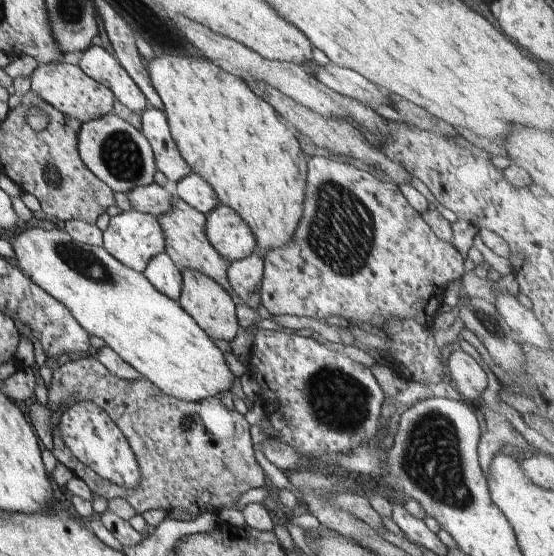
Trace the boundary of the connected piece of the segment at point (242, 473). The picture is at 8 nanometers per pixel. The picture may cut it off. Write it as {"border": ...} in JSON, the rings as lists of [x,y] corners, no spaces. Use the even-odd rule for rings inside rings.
{"border":[[[93,356],[80,358],[78,361],[64,359],[57,362],[53,366],[53,378],[46,388],[48,390],[48,406],[52,412],[62,408],[63,402],[68,406],[75,404],[75,402],[81,402],[81,400],[95,402],[119,426],[123,436],[127,438],[135,458],[137,458],[141,474],[139,486],[135,486],[135,488],[117,486],[111,481],[104,481],[91,468],[77,460],[71,454],[71,450],[65,446],[65,442],[61,440],[61,434],[55,427],[52,433],[54,442],[52,453],[58,462],[62,462],[74,472],[75,477],[87,484],[94,496],[104,496],[107,500],[117,496],[124,498],[140,515],[148,510],[153,510],[153,508],[159,508],[159,510],[166,511],[167,518],[181,520],[181,518],[173,518],[172,513],[176,509],[183,509],[188,517],[187,520],[191,520],[203,512],[218,515],[224,507],[233,507],[233,504],[239,502],[239,498],[243,498],[243,494],[247,494],[247,491],[265,486],[266,473],[255,458],[249,433],[250,425],[245,419],[245,414],[239,414],[237,409],[228,410],[220,397],[204,398],[199,402],[180,401],[178,398],[163,394],[155,384],[149,382],[145,377],[139,378],[135,382],[117,378],[99,362],[98,358],[93,358]]]}

